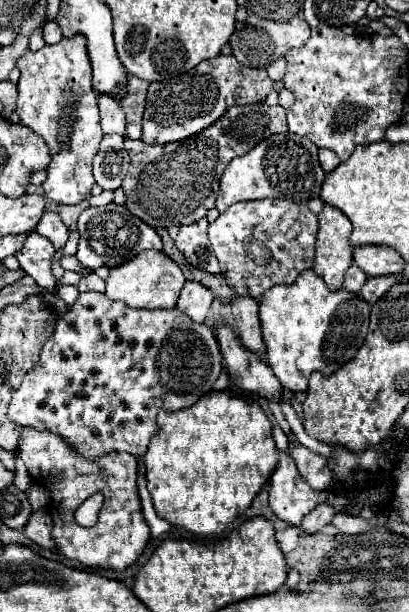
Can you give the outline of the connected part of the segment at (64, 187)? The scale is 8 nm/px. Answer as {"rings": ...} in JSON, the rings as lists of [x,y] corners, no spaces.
{"rings":[[[73,36],[71,40],[63,38],[57,44],[43,46],[41,50],[27,50],[19,60],[17,68],[21,70],[21,80],[17,84],[19,100],[17,114],[25,126],[37,132],[51,152],[51,164],[47,166],[47,180],[41,184],[47,198],[59,204],[79,204],[81,200],[91,196],[91,188],[95,184],[91,174],[91,162],[97,154],[97,148],[103,138],[103,130],[99,124],[99,108],[97,108],[97,92],[91,88],[91,62],[87,60],[87,40],[83,36]]]}

